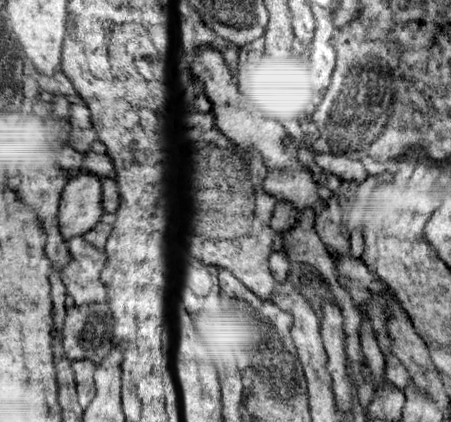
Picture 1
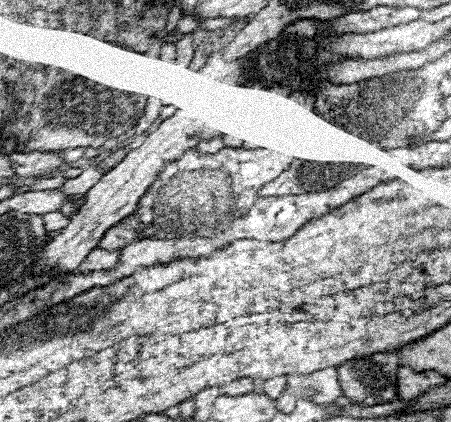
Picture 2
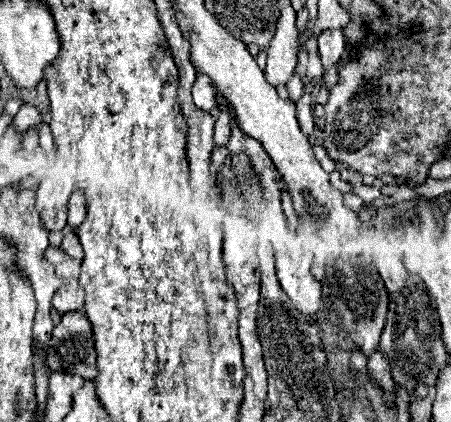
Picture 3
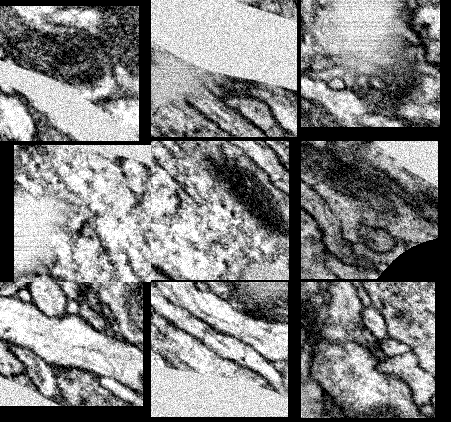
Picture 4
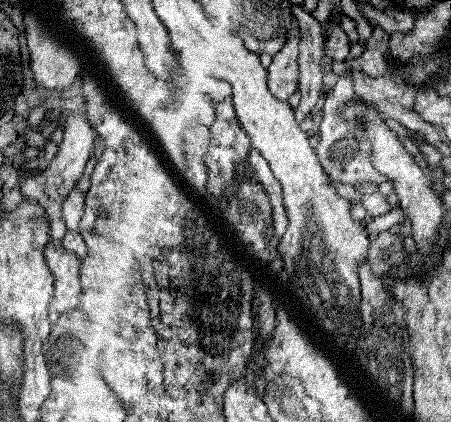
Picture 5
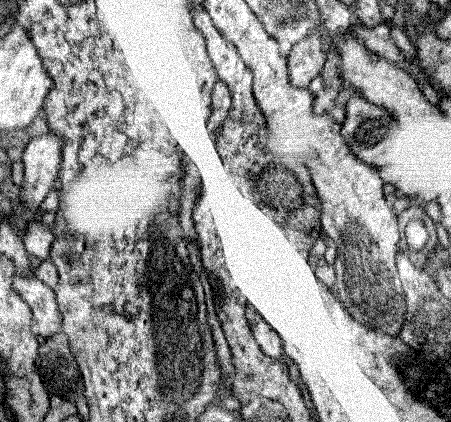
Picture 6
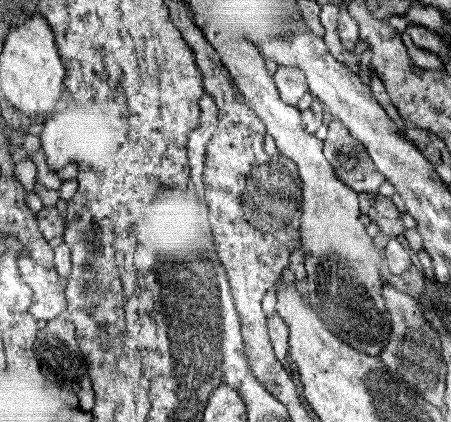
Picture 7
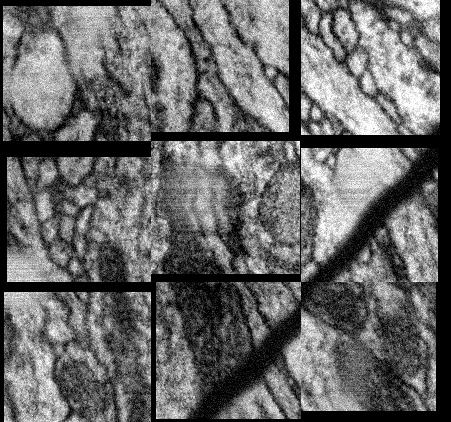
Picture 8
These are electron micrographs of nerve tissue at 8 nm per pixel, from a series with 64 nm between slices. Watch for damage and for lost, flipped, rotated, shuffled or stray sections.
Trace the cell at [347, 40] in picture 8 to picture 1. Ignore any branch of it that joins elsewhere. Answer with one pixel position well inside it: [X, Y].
[323, 56]

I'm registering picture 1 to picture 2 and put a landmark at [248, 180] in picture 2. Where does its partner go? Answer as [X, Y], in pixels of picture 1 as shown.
[234, 251]

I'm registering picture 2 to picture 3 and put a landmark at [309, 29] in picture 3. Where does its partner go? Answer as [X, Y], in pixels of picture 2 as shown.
[18, 183]

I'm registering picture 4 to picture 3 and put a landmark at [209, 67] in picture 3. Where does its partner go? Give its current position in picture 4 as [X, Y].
[282, 358]

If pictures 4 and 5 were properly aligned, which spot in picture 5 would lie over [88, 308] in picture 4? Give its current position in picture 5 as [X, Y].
[309, 105]

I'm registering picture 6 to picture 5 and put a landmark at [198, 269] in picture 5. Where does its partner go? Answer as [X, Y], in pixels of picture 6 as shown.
[164, 310]

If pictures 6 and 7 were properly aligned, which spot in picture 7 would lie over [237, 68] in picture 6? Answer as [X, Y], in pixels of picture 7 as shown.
[226, 79]

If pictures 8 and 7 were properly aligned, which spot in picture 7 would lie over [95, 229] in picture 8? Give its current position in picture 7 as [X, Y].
[79, 205]

